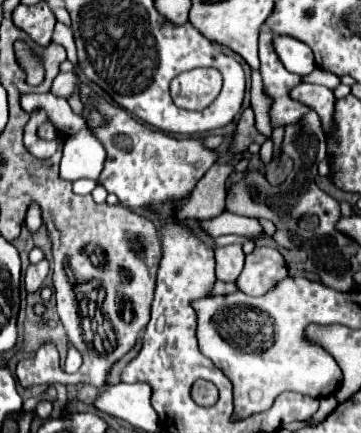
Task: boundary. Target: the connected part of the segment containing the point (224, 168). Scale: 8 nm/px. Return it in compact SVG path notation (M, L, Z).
M241 160L235 166L215 163L203 179L195 185L189 199L177 205L175 215L181 221L187 219L211 219L225 211L225 179L232 172L244 173L247 171L248 160Z

